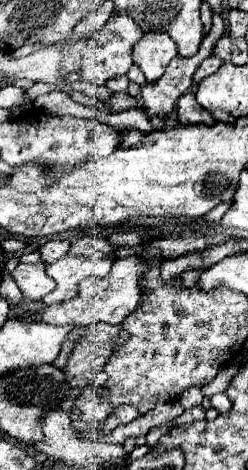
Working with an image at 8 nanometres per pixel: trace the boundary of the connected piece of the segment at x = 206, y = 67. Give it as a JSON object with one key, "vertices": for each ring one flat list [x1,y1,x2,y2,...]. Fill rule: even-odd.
{"vertices":[[208,56,202,64,200,64,200,68,196,70,196,74,194,74,194,82,200,82,202,78,206,78,206,76,210,76,210,74,214,74,218,68,222,66,222,60,218,58,218,56]]}

